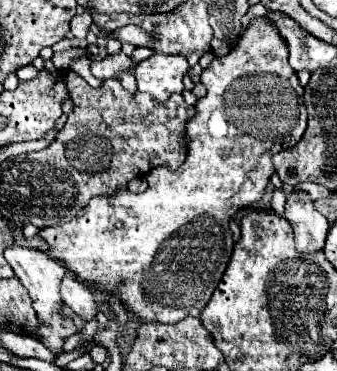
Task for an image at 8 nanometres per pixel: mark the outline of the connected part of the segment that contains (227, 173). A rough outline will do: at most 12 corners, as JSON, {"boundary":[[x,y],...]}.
{"boundary":[[267,18],[203,70],[187,160],[39,232],[147,322],[203,312],[307,128]]}

